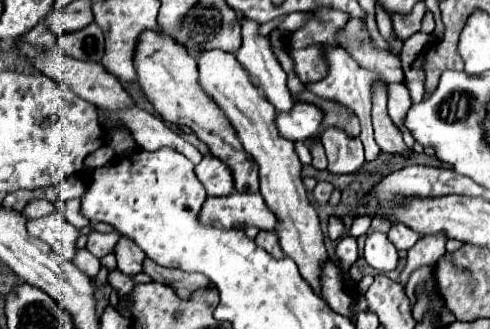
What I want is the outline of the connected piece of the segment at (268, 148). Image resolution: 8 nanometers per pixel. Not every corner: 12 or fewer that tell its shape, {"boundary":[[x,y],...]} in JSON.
{"boundary":[[205,51],[201,87],[259,165],[283,253],[321,295],[329,255],[295,145],[235,55]]}

